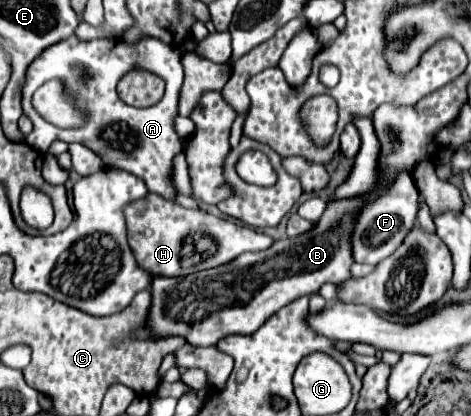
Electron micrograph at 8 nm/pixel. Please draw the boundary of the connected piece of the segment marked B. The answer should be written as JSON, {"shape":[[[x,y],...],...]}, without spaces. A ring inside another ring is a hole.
{"shape":[[[377,192],[367,198],[355,200],[329,200],[325,214],[309,234],[297,238],[281,238],[269,250],[255,254],[241,254],[225,266],[189,274],[183,278],[157,276],[151,280],[151,308],[147,324],[143,324],[135,338],[169,338],[181,336],[187,344],[197,348],[215,346],[229,334],[253,334],[257,332],[281,306],[293,302],[303,294],[315,294],[323,282],[343,282],[351,278],[351,228],[353,216],[361,208],[363,200],[375,198]]]}

